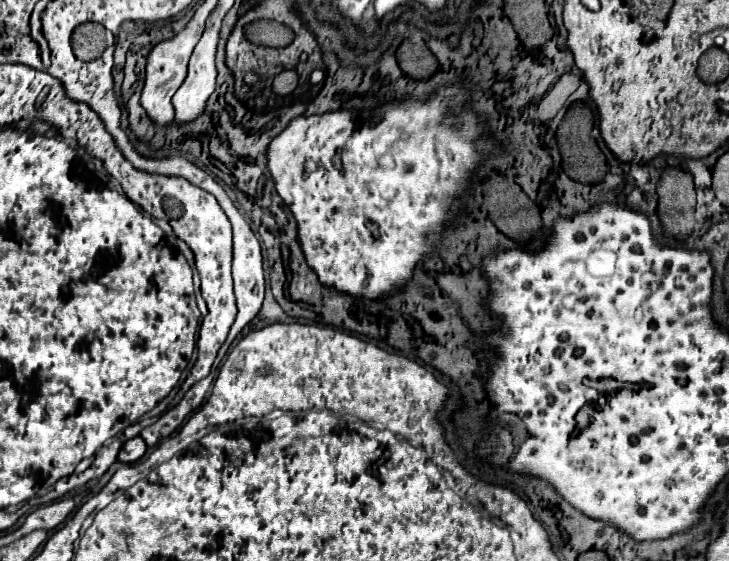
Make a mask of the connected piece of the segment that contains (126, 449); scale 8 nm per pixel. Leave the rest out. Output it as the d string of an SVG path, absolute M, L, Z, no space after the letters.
M136 436L136 438L128 440L128 442L122 446L122 450L120 450L120 454L118 454L118 460L124 462L124 464L134 464L136 460L140 460L140 458L146 454L146 450L148 450L146 442L144 442L140 436Z

